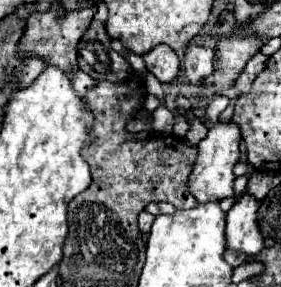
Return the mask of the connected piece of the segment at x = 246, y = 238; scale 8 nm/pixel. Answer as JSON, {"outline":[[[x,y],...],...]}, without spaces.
{"outline":[[[244,190],[238,202],[230,208],[228,218],[226,218],[228,248],[246,254],[250,262],[256,262],[256,256],[264,248],[264,240],[262,240],[258,220],[256,220],[258,206],[260,202]]]}

